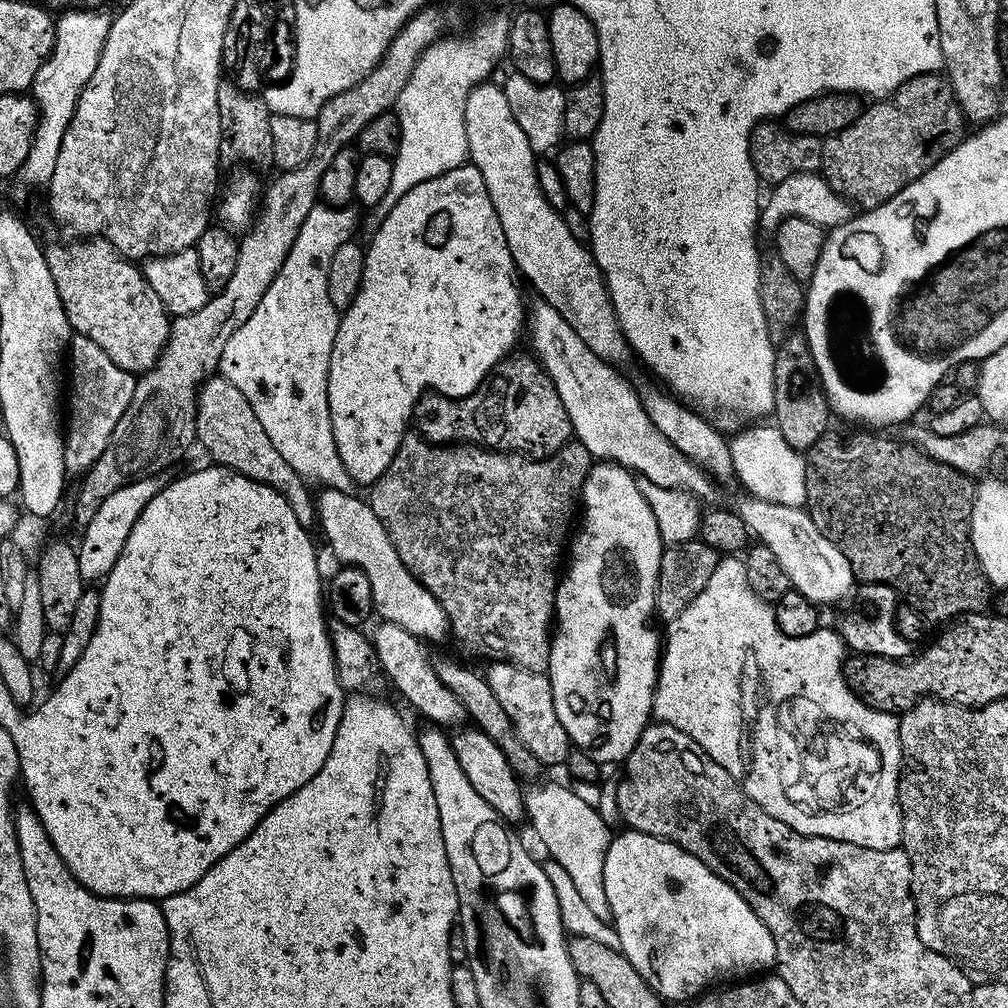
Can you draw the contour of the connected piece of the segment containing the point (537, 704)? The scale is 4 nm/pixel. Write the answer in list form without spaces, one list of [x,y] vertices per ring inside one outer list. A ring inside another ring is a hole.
[[[503,662],[493,663],[489,668],[492,669],[487,669],[486,675],[490,690],[494,690],[498,702],[502,702],[502,710],[506,710],[518,738],[522,738],[530,754],[534,754],[541,765],[563,765],[568,759],[570,741],[562,722],[558,722],[558,713],[554,711],[554,694],[547,675]]]

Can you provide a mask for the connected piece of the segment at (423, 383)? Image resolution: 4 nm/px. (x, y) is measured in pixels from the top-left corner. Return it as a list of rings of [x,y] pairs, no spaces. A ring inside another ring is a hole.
[[[465,162],[438,178],[418,182],[414,190],[402,194],[390,214],[386,214],[378,230],[371,233],[369,240],[372,241],[366,244],[360,289],[352,299],[351,306],[343,309],[328,363],[328,409],[334,430],[334,442],[338,446],[338,458],[342,458],[342,466],[346,466],[352,481],[364,486],[371,486],[383,474],[386,466],[390,466],[390,458],[394,458],[398,446],[409,431],[412,411],[418,398],[429,390],[441,392],[444,396],[468,396],[475,392],[488,377],[493,366],[515,349],[512,347],[515,346],[520,332],[522,336],[522,329],[526,324],[526,304],[524,308],[523,302],[520,301],[520,288],[516,285],[518,276],[514,271],[506,234],[502,234],[502,222],[498,222],[498,214],[494,210],[494,202],[490,202],[486,182],[482,182],[482,174],[470,162]],[[492,264],[500,264],[500,272],[495,272]]]

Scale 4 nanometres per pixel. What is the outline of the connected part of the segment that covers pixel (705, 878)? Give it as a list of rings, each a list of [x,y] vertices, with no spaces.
[[[624,830],[621,836],[616,834],[612,837],[605,858],[604,876],[606,900],[609,902],[612,911],[611,923],[614,925],[620,939],[619,949],[624,953],[624,957],[632,963],[634,970],[638,970],[638,974],[642,974],[645,982],[665,1001],[671,1002],[672,999],[690,999],[689,1001],[691,1001],[693,998],[699,997],[705,990],[711,989],[717,982],[728,982],[733,978],[748,978],[753,974],[764,974],[775,965],[776,947],[774,946],[774,938],[768,927],[758,918],[758,914],[754,914],[752,907],[745,902],[744,896],[738,894],[738,890],[734,890],[722,878],[714,875],[702,862],[698,862],[698,858],[694,858],[689,852],[682,850],[679,844],[671,844],[670,841],[663,840],[660,836]]]

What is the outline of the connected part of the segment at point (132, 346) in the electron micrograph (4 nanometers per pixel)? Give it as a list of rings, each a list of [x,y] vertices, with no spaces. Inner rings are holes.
[[[100,237],[74,238],[66,244],[45,247],[47,266],[54,278],[63,312],[68,324],[80,336],[90,338],[105,351],[106,356],[120,369],[133,374],[143,374],[156,364],[157,358],[168,341],[170,316],[156,291],[148,284],[143,269],[121,255],[116,247]]]

